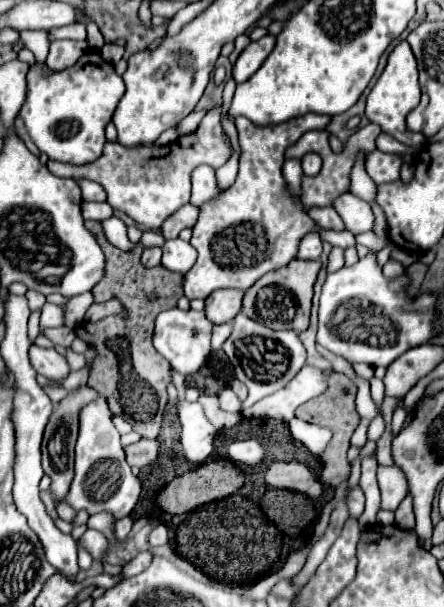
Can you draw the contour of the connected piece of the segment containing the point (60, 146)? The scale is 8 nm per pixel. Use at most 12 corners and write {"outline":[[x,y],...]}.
{"outline":[[98,50],[34,64],[20,118],[50,160],[86,164],[124,80]]}

